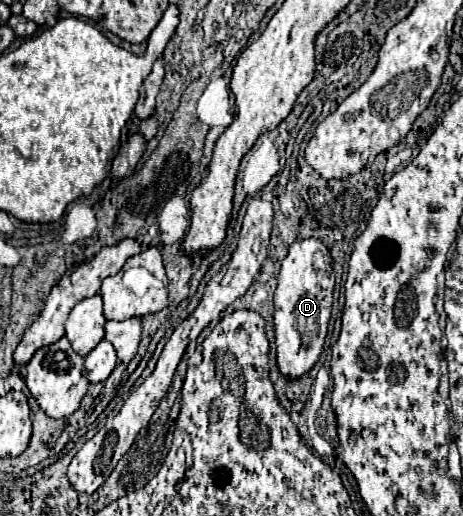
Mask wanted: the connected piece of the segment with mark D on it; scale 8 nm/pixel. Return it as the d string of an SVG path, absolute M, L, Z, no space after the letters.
M302 239L292 243L286 259L282 261L274 291L276 363L280 373L290 381L306 375L322 353L332 307L332 291L332 257L326 245L318 239Z

